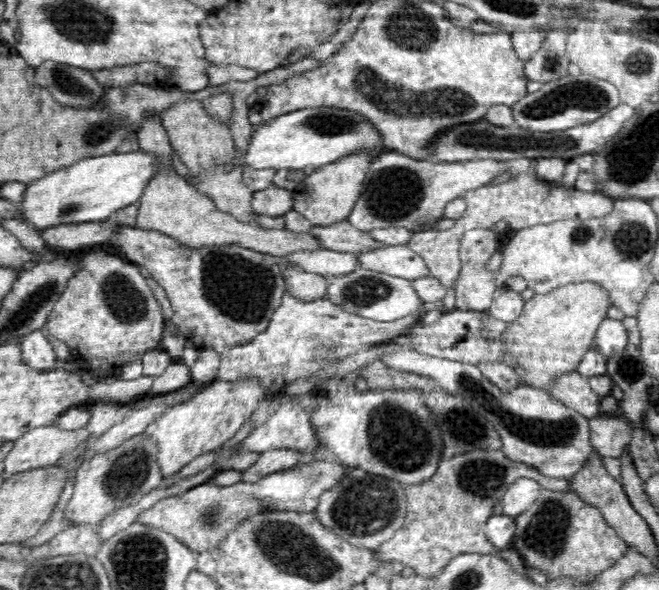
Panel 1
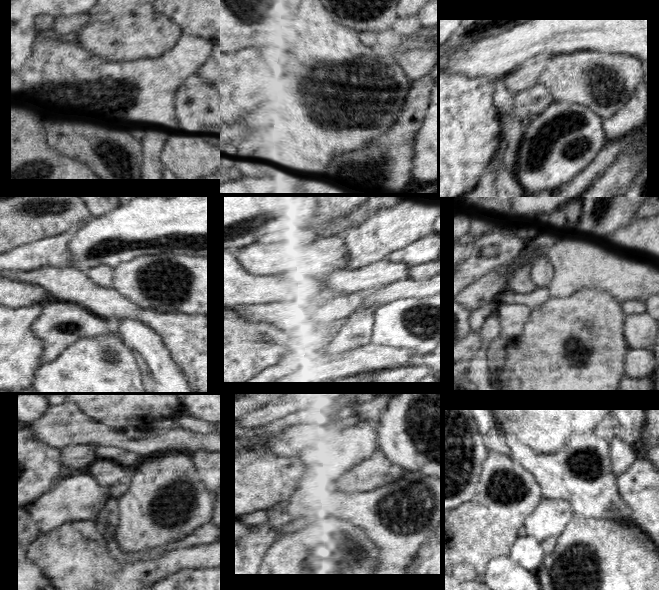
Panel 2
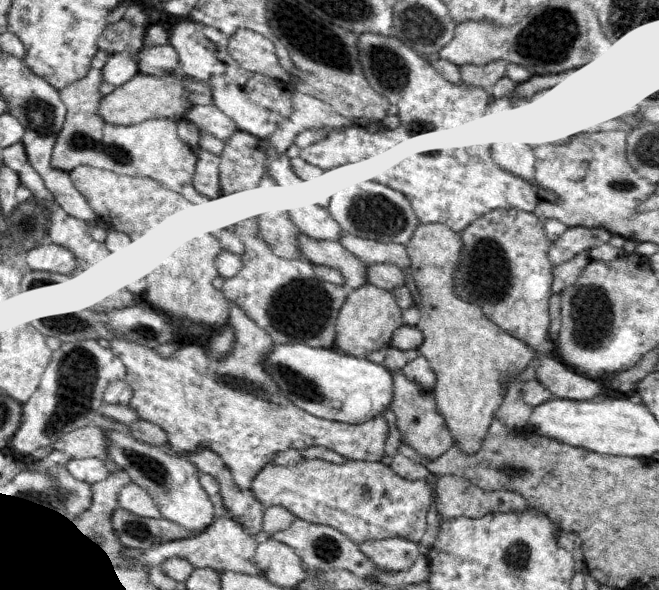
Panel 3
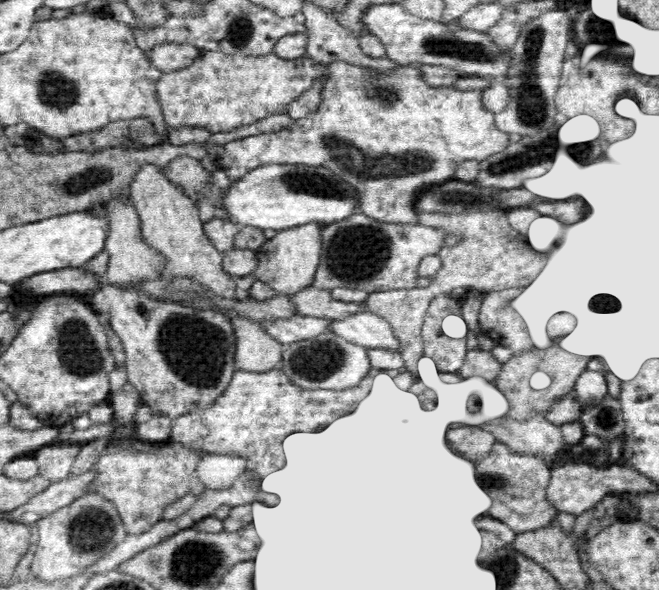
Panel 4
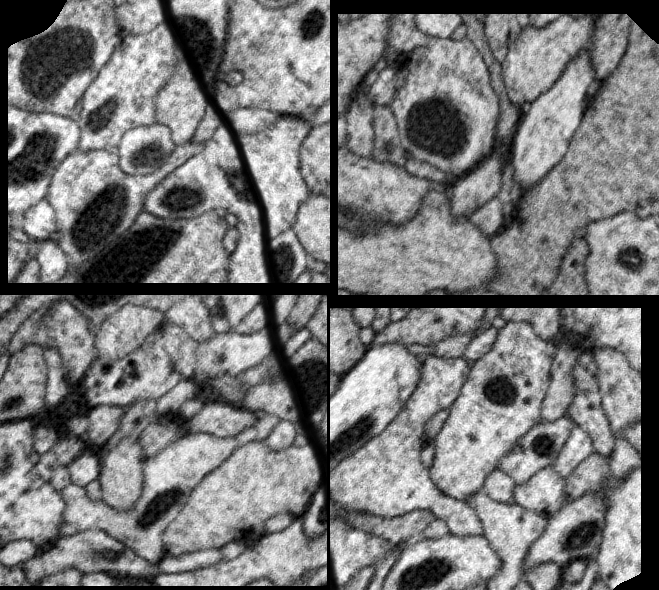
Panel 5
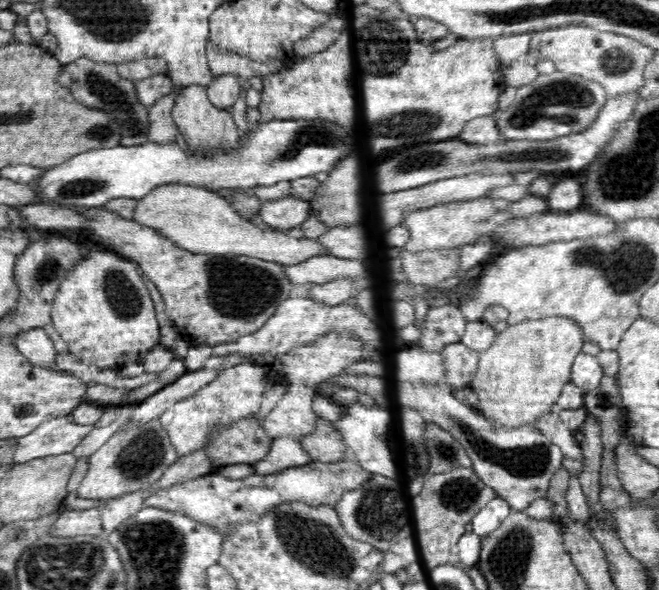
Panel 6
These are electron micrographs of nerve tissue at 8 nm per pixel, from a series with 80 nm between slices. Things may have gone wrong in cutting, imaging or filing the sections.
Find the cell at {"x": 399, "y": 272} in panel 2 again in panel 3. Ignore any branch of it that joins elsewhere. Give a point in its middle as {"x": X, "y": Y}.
{"x": 309, "y": 218}

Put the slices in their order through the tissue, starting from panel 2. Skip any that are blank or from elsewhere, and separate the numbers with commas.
2, 6, 1, 4, 3, 5

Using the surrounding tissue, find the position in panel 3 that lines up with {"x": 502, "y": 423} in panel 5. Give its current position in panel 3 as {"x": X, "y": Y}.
{"x": 334, "y": 504}

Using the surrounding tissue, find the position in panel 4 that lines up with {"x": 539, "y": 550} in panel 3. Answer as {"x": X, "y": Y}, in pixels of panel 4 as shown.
{"x": 40, "y": 114}

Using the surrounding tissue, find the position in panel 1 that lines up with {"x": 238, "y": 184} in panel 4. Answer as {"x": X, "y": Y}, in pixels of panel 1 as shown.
{"x": 279, "y": 127}

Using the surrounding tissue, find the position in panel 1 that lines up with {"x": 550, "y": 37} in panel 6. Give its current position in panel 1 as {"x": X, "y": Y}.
{"x": 571, "y": 39}

